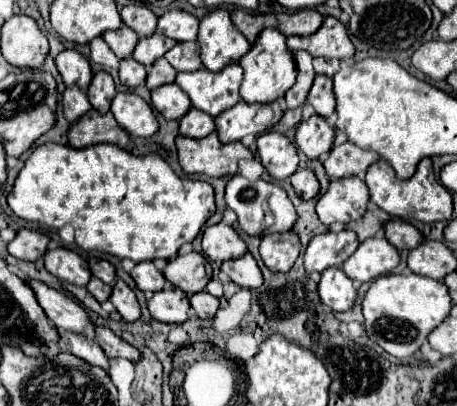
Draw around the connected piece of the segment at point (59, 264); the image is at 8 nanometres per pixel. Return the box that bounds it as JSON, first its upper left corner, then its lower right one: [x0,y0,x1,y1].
[44,248,92,288]

